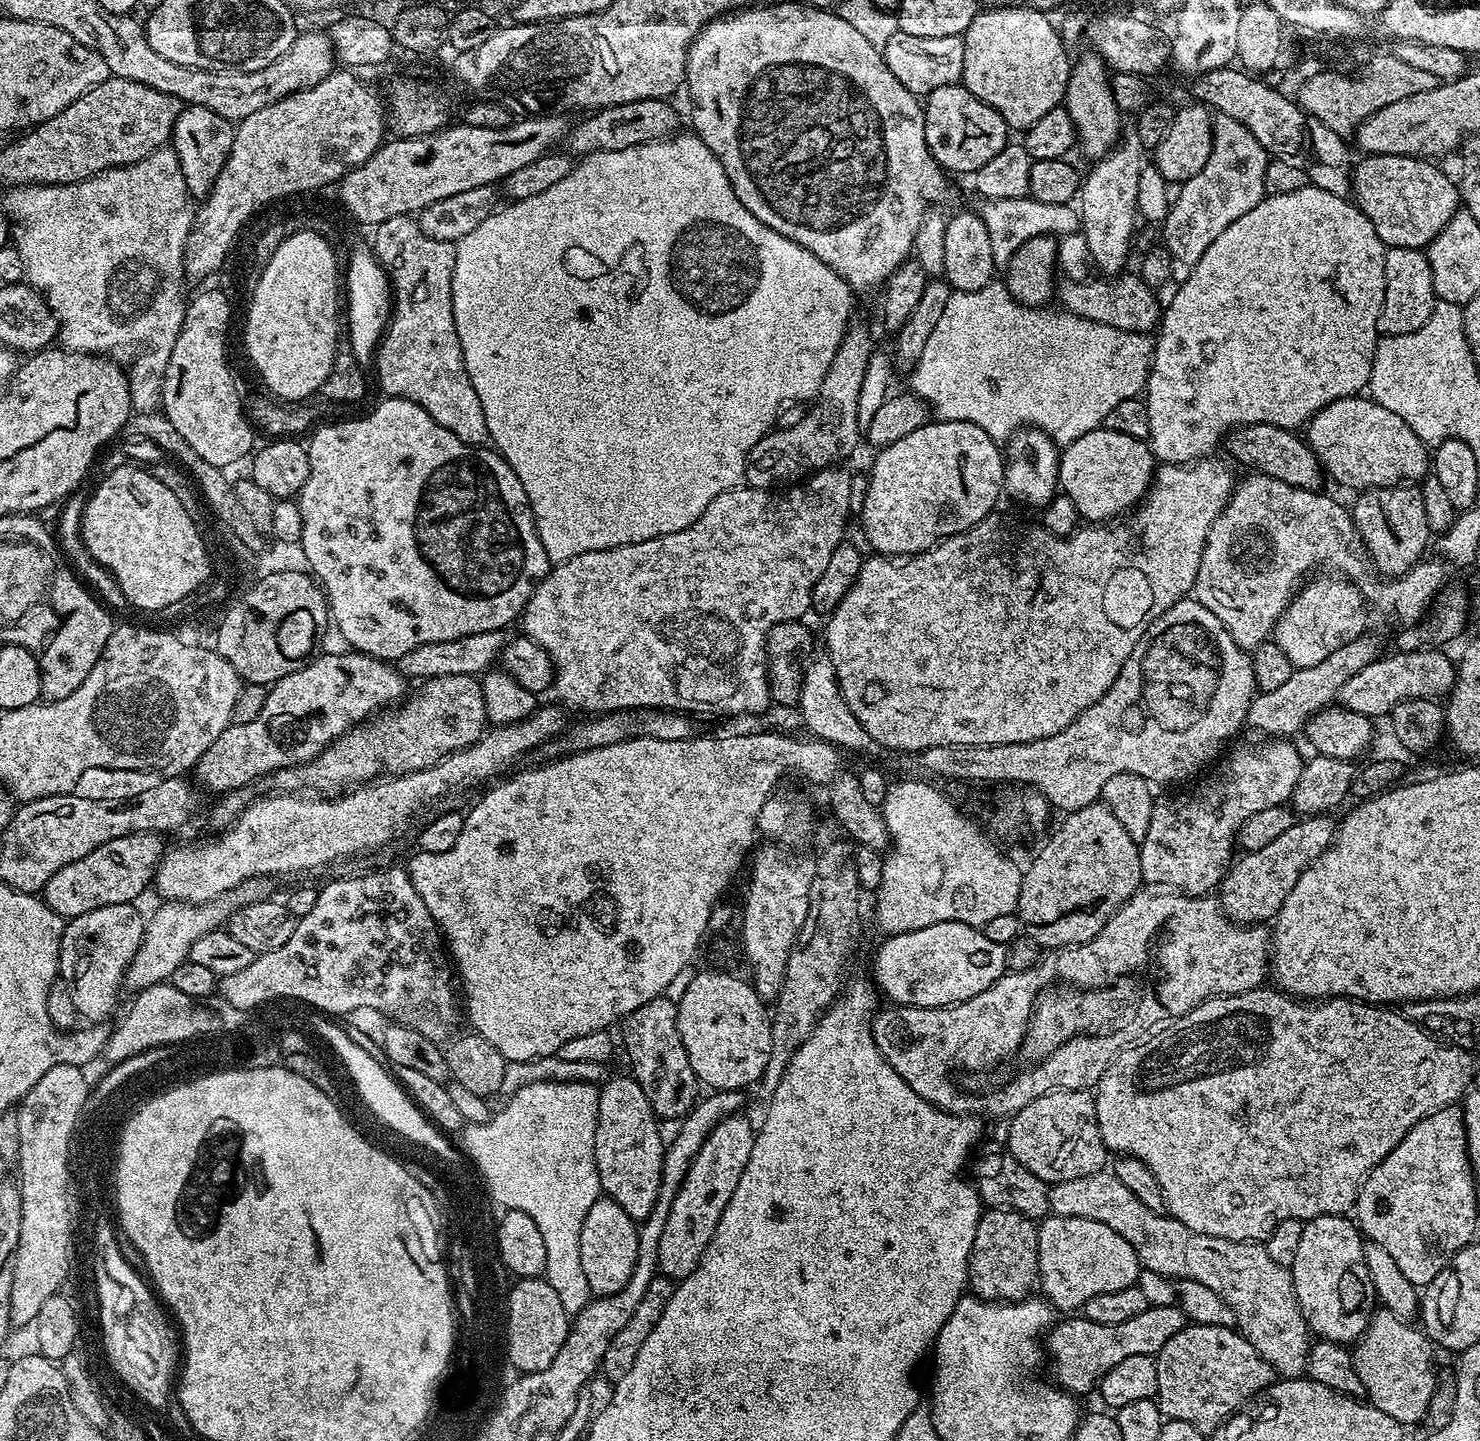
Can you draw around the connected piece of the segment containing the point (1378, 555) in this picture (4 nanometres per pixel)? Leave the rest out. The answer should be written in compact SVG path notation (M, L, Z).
M1401 482L1389 484L1387 488L1366 488L1357 496L1360 497L1350 504L1350 511L1371 567L1384 578L1409 572L1430 548L1426 510L1422 510L1419 487Z

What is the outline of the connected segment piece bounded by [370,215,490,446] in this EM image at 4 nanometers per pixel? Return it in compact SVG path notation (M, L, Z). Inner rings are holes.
M411 215L386 218L386 222L375 225L374 232L376 232L376 237L373 238L370 248L375 255L376 261L384 269L384 273L388 275L394 297L388 326L381 339L380 347L374 361L374 369L376 368L376 376L380 379L380 388L384 391L383 395L398 400L409 400L418 406L422 406L422 410L426 410L426 414L430 414L430 418L434 418L434 422L438 422L438 426L450 430L450 434L454 434L454 438L458 438L462 442L473 446L487 445L490 437L488 427L486 426L486 414L482 414L482 402L478 402L478 394L468 377L468 371L462 358L462 346L458 342L458 330L454 326L452 279L454 278L454 266L456 265L456 244L450 240L439 240L438 238L430 238L426 234L422 234L419 223Z

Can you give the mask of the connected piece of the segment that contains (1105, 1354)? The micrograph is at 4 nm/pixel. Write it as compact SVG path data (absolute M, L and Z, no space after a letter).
M1176 1304L1148 1307L1126 1322L1114 1322L1114 1326L1102 1326L1083 1318L1053 1323L1046 1333L1046 1356L1050 1364L1052 1360L1051 1379L1066 1392L1081 1394L1091 1388L1093 1391L1101 1378L1118 1366L1118 1362L1135 1356L1155 1357L1162 1346L1189 1323L1188 1315Z

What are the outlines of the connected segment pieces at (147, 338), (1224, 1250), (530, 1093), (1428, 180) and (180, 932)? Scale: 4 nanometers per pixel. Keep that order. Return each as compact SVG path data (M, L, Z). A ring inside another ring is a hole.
M171 146L157 148L146 158L121 168L107 168L96 176L86 178L77 184L17 184L9 187L4 196L3 215L10 221L10 236L18 254L22 254L24 263L24 280L43 296L48 309L56 315L58 340L70 352L87 352L89 354L110 354L113 361L126 366L128 389L132 407L137 413L157 411L162 400L164 375L170 362L170 350L182 330L186 295L184 296L184 243L192 229L194 215L193 205L186 190L186 178L182 178L182 166L176 157L176 150Z
M1112 1170L1051 1185L1048 1206L1053 1216L1090 1218L1102 1222L1102 1226L1110 1226L1114 1234L1122 1234L1122 1238L1134 1246L1144 1268L1176 1280L1193 1280L1210 1286L1210 1290L1230 1306L1240 1335L1245 1336L1266 1362L1270 1362L1277 1377L1295 1380L1305 1375L1310 1347L1308 1324L1294 1294L1291 1271L1278 1266L1263 1243L1234 1242L1210 1234L1198 1234L1173 1216L1155 1212L1138 1202Z
M543 1056L540 1059L534 1059L530 1062L514 1062L508 1061L505 1077L503 1078L502 1090L507 1092L516 1092L508 1100L508 1105L498 1111L491 1117L488 1124L476 1125L468 1124L463 1129L464 1148L468 1151L467 1159L476 1163L478 1171L484 1175L484 1184L488 1187L488 1192L501 1204L501 1209L511 1210L513 1212L525 1212L530 1214L530 1218L534 1218L534 1226L538 1226L538 1230L542 1234L542 1242L546 1246L546 1266L544 1267L543 1279L550 1282L550 1286L554 1286L558 1298L562 1302L562 1310L566 1310L570 1314L581 1312L588 1301L593 1299L590 1290L590 1282L586 1282L586 1273L582 1271L582 1222L586 1222L586 1214L590 1210L590 1206L594 1206L594 1202L601 1199L600 1175L596 1173L596 1163L594 1162L594 1130L596 1129L596 1119L598 1118L598 1098L600 1097L600 1089L596 1084L603 1083L607 1079L608 1069L605 1063L598 1062L568 1062L555 1056Z
M1368 154L1363 159L1361 164L1359 161L1355 165L1351 173L1350 192L1356 207L1362 210L1362 214L1366 214L1366 218L1370 218L1378 238L1388 248L1427 249L1428 244L1434 242L1438 234L1442 234L1446 222L1450 222L1450 218L1454 218L1454 214L1461 211L1462 201L1457 181L1451 180L1436 165L1439 163L1419 156L1391 156L1390 154L1381 156Z
M259 879L248 880L235 892L211 900L209 904L161 903L161 908L152 917L150 915L147 917L141 945L138 946L137 953L124 972L123 987L125 989L128 987L130 993L137 994L146 987L171 981L174 970L178 970L178 966L182 966L188 959L194 942L198 942L202 934L217 931L238 906L252 904L261 899L260 884Z

